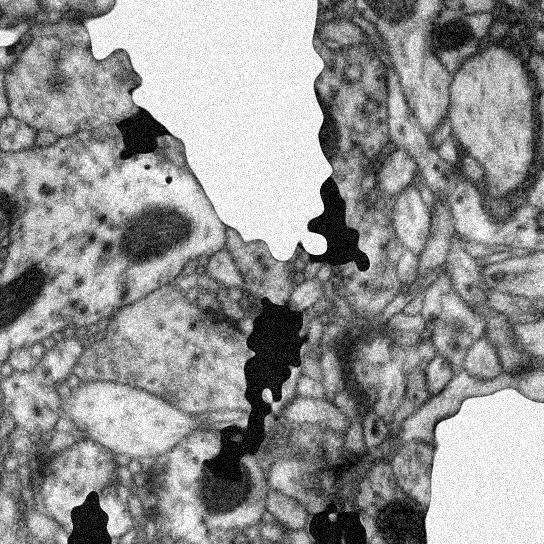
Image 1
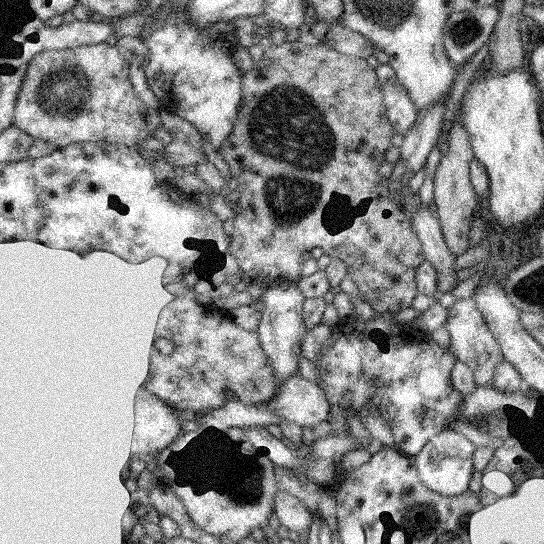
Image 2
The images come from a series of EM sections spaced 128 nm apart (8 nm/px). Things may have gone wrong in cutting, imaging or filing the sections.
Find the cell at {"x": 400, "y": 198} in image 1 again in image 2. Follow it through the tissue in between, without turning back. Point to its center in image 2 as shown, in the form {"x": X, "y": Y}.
{"x": 425, "y": 226}

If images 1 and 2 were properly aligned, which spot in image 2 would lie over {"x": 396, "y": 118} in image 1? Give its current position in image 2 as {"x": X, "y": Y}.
{"x": 394, "y": 116}

